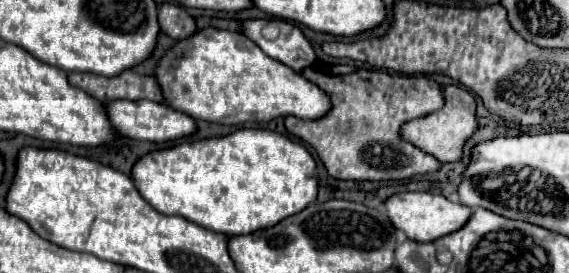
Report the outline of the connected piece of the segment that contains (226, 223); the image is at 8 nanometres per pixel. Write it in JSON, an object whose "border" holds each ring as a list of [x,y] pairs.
{"border":[[[238,129],[230,135],[224,135],[224,137],[210,137],[210,139],[198,139],[198,141],[182,141],[174,147],[166,147],[166,149],[158,149],[158,151],[150,151],[146,153],[144,157],[140,157],[134,167],[132,167],[132,183],[134,187],[140,191],[140,195],[160,213],[164,215],[180,215],[184,219],[190,219],[192,223],[196,225],[202,225],[204,229],[212,229],[216,233],[224,233],[224,235],[248,235],[256,229],[264,229],[264,227],[272,227],[276,225],[278,221],[282,221],[284,217],[290,217],[298,211],[302,211],[308,203],[312,203],[316,199],[316,163],[312,159],[312,155],[306,151],[304,145],[280,135],[280,133],[274,133],[270,129]]]}

